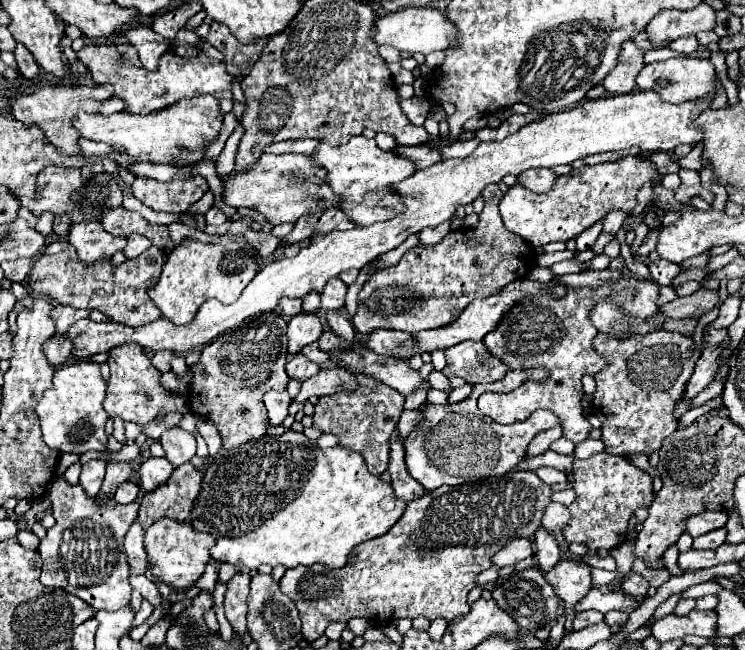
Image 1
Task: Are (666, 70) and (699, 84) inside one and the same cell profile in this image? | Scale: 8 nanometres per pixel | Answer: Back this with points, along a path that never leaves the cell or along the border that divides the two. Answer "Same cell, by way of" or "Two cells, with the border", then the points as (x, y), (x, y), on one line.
Same cell, by way of (683, 73)

